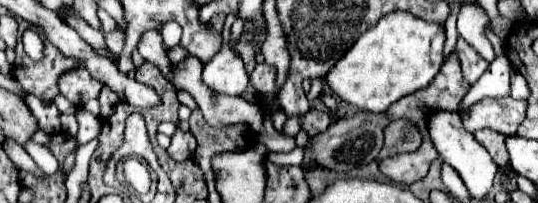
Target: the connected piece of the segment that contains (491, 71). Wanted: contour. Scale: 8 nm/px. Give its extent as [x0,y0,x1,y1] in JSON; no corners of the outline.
[461,55,513,107]

